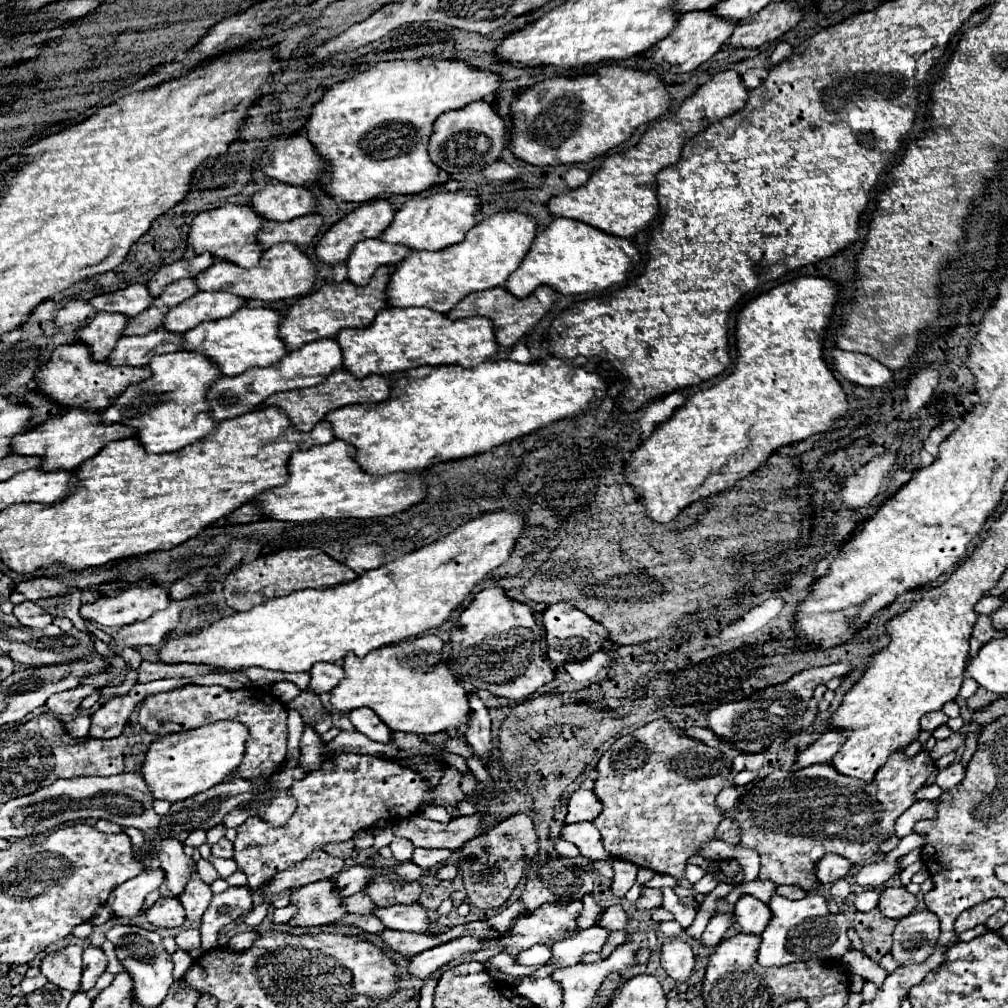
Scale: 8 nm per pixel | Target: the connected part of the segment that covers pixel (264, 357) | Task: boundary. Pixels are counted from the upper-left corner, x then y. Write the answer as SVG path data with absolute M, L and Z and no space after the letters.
M240 308L228 318L220 318L216 322L202 322L200 326L188 330L184 334L186 338L186 350L200 352L208 356L210 360L218 362L220 372L224 376L236 376L252 366L272 366L280 358L288 354L288 346L278 336L280 334L280 322L282 314L272 308Z

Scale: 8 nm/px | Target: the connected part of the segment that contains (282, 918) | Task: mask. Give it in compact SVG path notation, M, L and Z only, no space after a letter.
M288 904L284 908L276 908L274 916L272 916L272 922L288 922L292 918L292 912L296 912L296 906L294 904Z

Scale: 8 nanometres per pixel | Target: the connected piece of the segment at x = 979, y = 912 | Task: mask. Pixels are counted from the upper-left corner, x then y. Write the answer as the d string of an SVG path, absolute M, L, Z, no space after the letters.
M992 898L992 900L986 900L986 902L982 902L982 904L976 904L976 906L964 910L964 912L956 918L954 930L960 934L960 932L970 930L970 928L974 928L974 926L978 926L978 924L986 924L988 918L990 918L994 912L998 912L998 910L1004 908L1004 904L1006 904L1006 902L1004 902L1002 898Z

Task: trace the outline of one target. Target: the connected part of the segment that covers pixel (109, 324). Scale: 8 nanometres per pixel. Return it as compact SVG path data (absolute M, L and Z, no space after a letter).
M98 312L90 324L80 328L78 340L92 346L92 356L96 360L106 360L114 350L116 342L122 338L122 330L128 322L124 314Z

